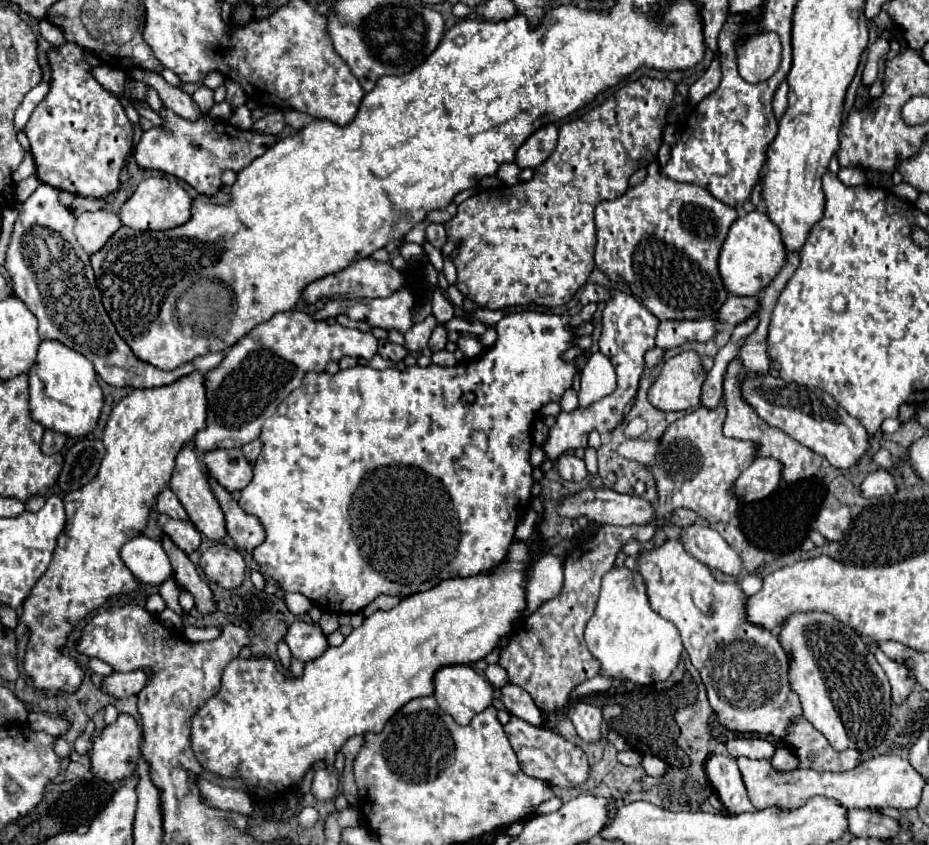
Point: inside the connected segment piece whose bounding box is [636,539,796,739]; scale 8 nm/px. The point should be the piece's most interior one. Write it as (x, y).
(745, 670)

